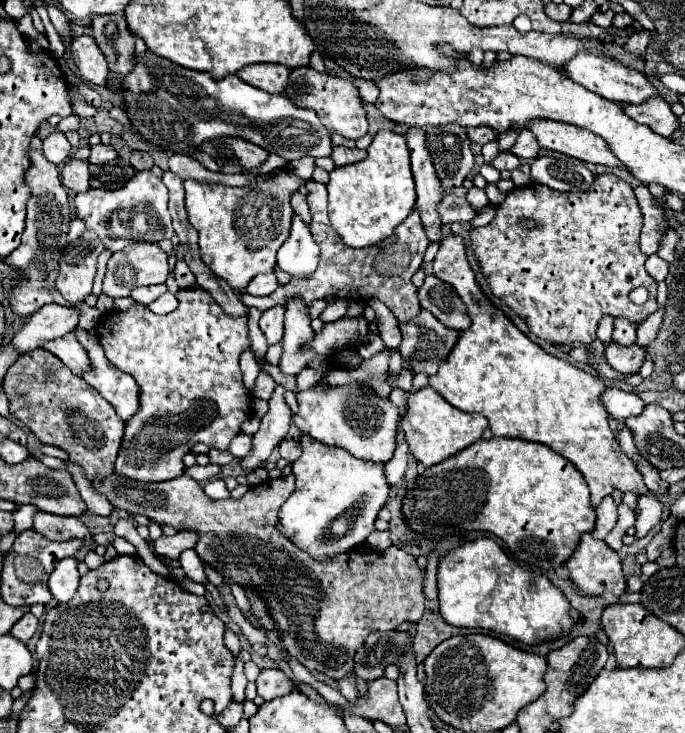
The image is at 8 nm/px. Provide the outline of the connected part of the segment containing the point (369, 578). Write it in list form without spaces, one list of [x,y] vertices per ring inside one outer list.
[[[107,476],[95,478],[95,492],[103,494],[115,508],[127,510],[129,514],[143,514],[155,522],[163,522],[173,526],[175,530],[191,530],[197,534],[195,552],[197,556],[217,570],[219,574],[227,574],[233,582],[243,586],[245,590],[255,590],[269,608],[269,616],[275,620],[277,632],[281,634],[283,646],[291,656],[295,656],[309,672],[329,674],[329,680],[339,680],[347,670],[353,668],[353,656],[363,646],[369,632],[379,630],[395,630],[401,622],[417,622],[427,606],[427,598],[423,592],[425,570],[419,568],[415,556],[405,552],[399,546],[389,546],[383,554],[367,548],[363,554],[357,548],[351,552],[341,552],[335,556],[327,556],[325,560],[315,560],[305,550],[297,548],[279,528],[279,510],[285,500],[295,490],[293,476],[281,476],[277,480],[269,480],[251,486],[243,498],[227,498],[227,500],[211,500],[199,482],[189,476],[179,476],[167,482],[137,482],[123,480],[123,476]]]

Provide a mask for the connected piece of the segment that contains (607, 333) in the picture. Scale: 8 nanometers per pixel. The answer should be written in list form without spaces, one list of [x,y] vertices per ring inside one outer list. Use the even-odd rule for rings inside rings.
[[[603,316],[603,320],[599,322],[599,328],[597,328],[597,338],[599,340],[603,340],[605,344],[611,340],[611,334],[613,334],[613,322],[615,322],[615,318],[613,316]]]

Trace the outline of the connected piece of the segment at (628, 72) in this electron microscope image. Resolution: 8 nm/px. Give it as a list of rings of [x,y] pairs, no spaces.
[[[579,52],[579,56],[575,56],[575,60],[571,60],[567,64],[567,68],[563,68],[563,72],[577,84],[581,84],[583,88],[611,100],[617,104],[643,104],[649,98],[657,98],[659,92],[657,88],[647,80],[647,76],[643,72],[637,72],[621,62],[615,60],[603,60],[603,56],[595,56],[591,52]]]

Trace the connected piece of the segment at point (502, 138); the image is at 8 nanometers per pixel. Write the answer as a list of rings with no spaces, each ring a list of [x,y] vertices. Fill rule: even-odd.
[[[514,128],[499,134],[499,144],[501,144],[501,150],[503,152],[507,152],[511,148],[511,144],[515,144],[519,132],[520,130]]]

